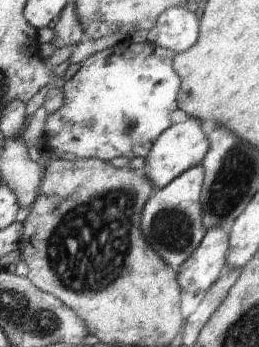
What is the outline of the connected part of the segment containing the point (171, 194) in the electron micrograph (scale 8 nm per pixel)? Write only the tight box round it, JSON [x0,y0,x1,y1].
[142,166,207,266]

